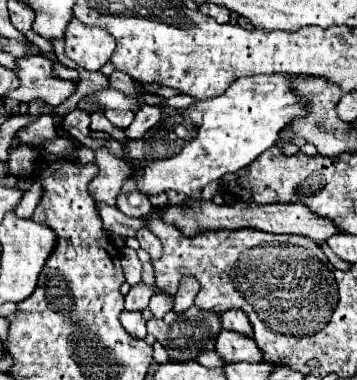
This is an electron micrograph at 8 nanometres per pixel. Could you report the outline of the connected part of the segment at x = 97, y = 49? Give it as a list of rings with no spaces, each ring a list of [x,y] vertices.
[[[75,18],[65,30],[65,54],[79,68],[95,72],[99,70],[113,54],[115,38],[99,28],[81,26]]]

